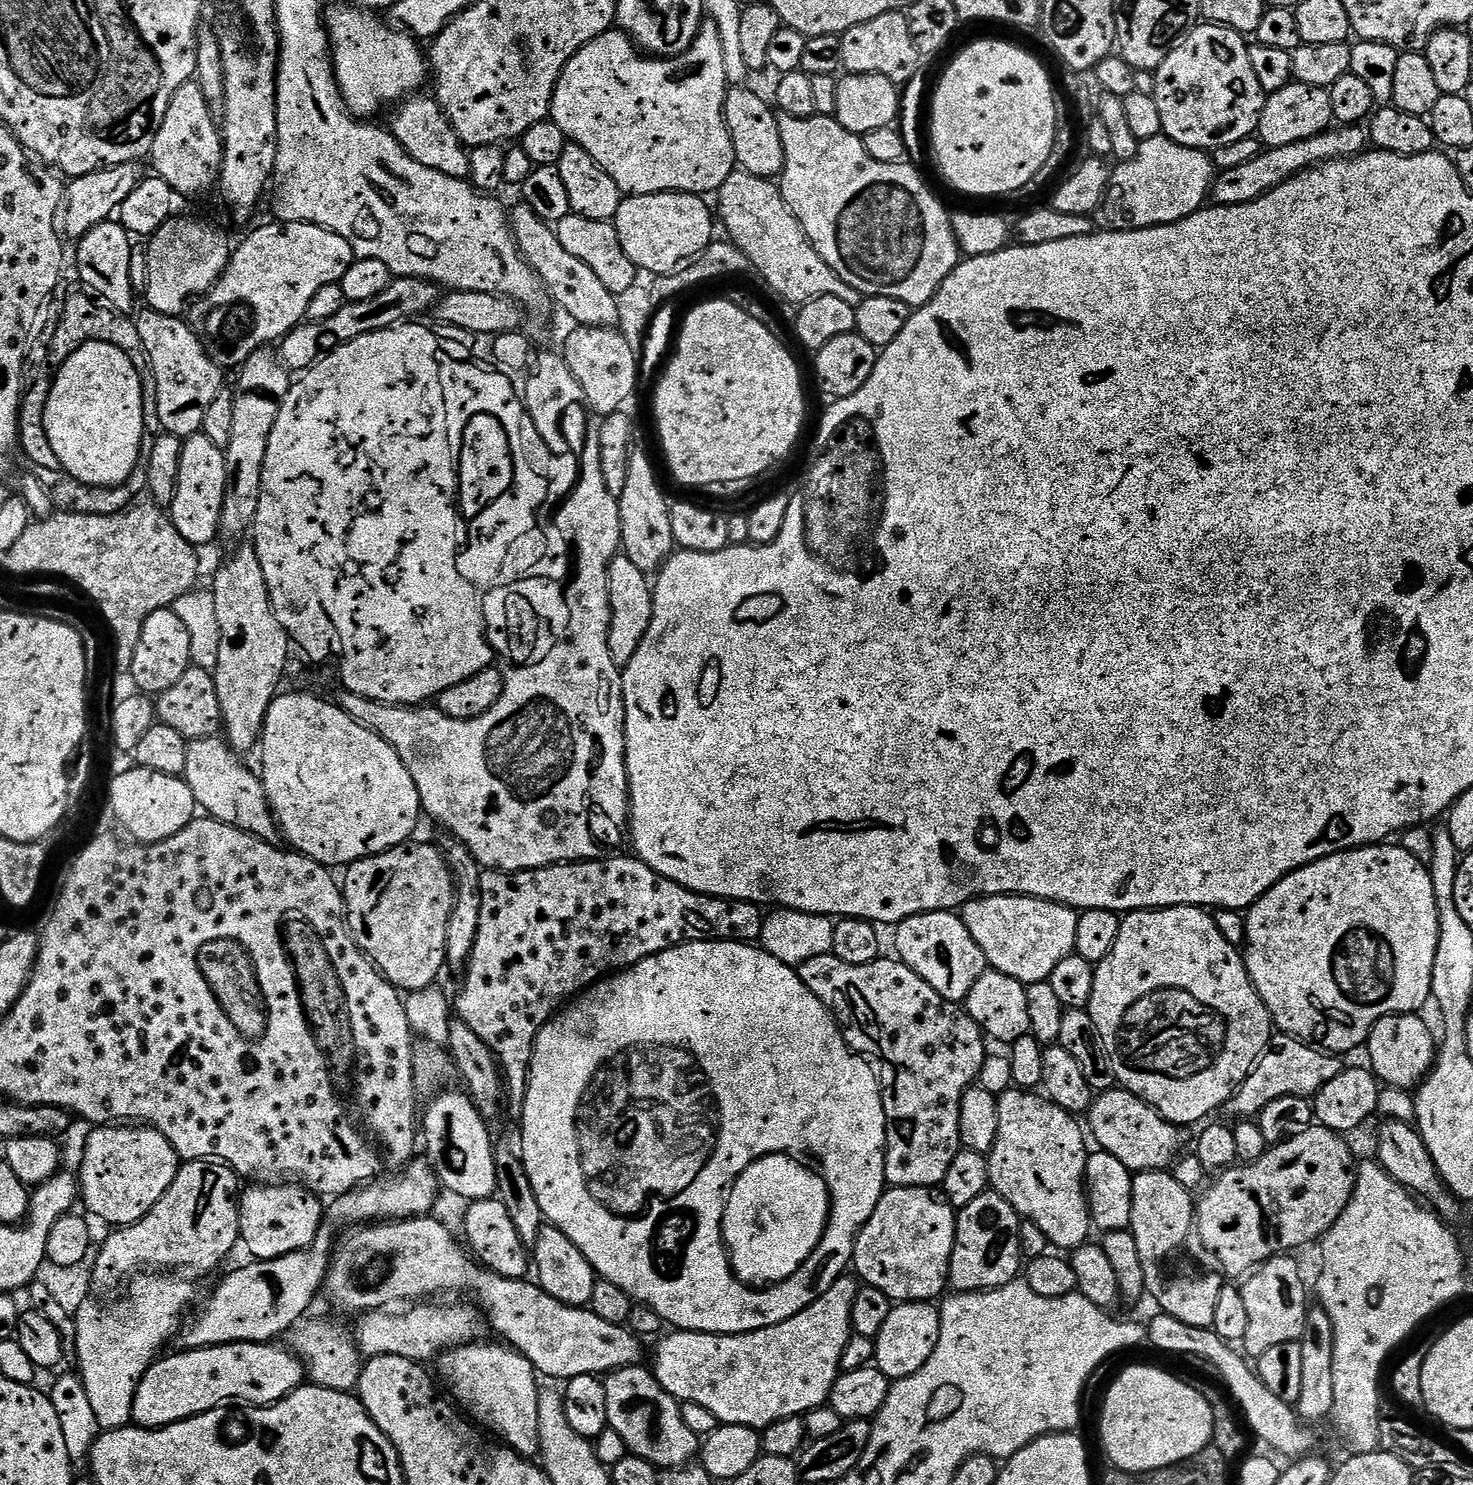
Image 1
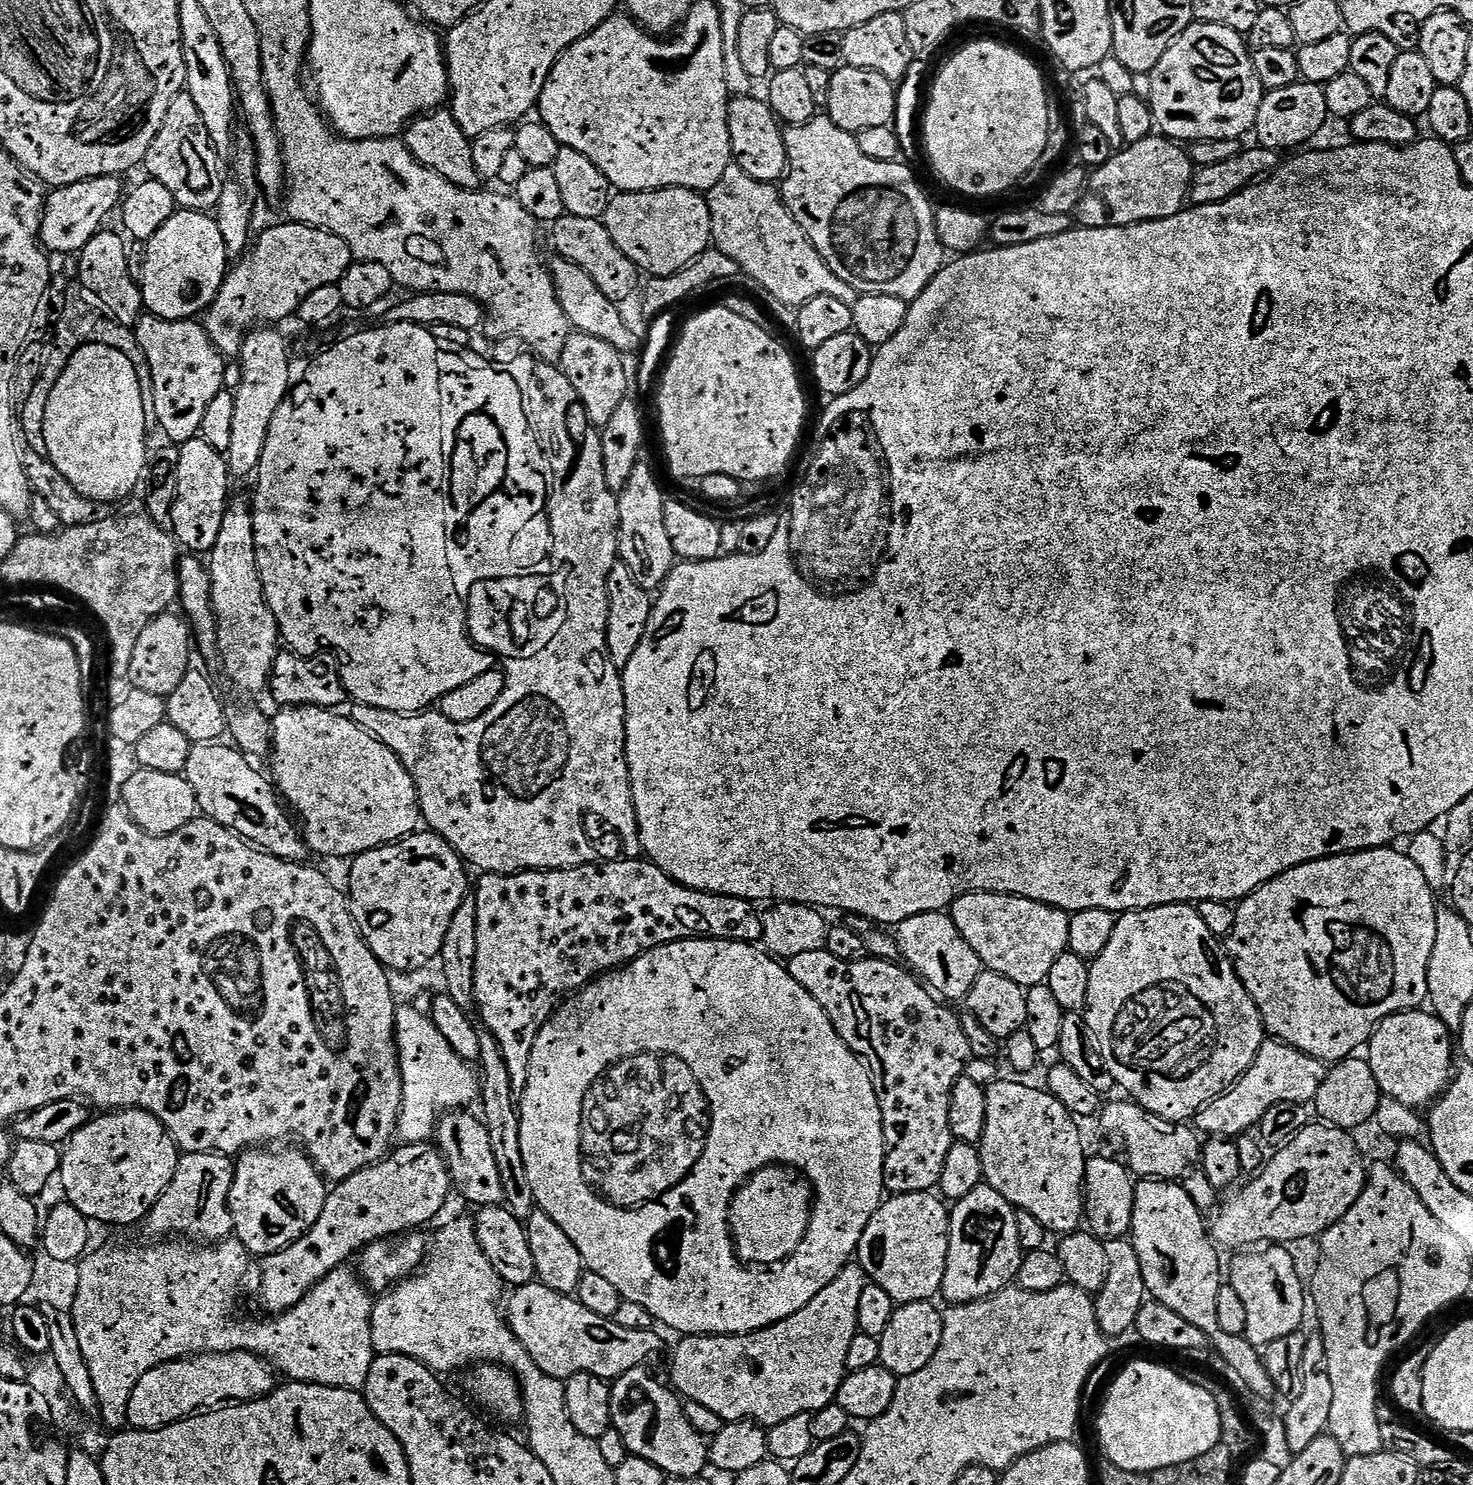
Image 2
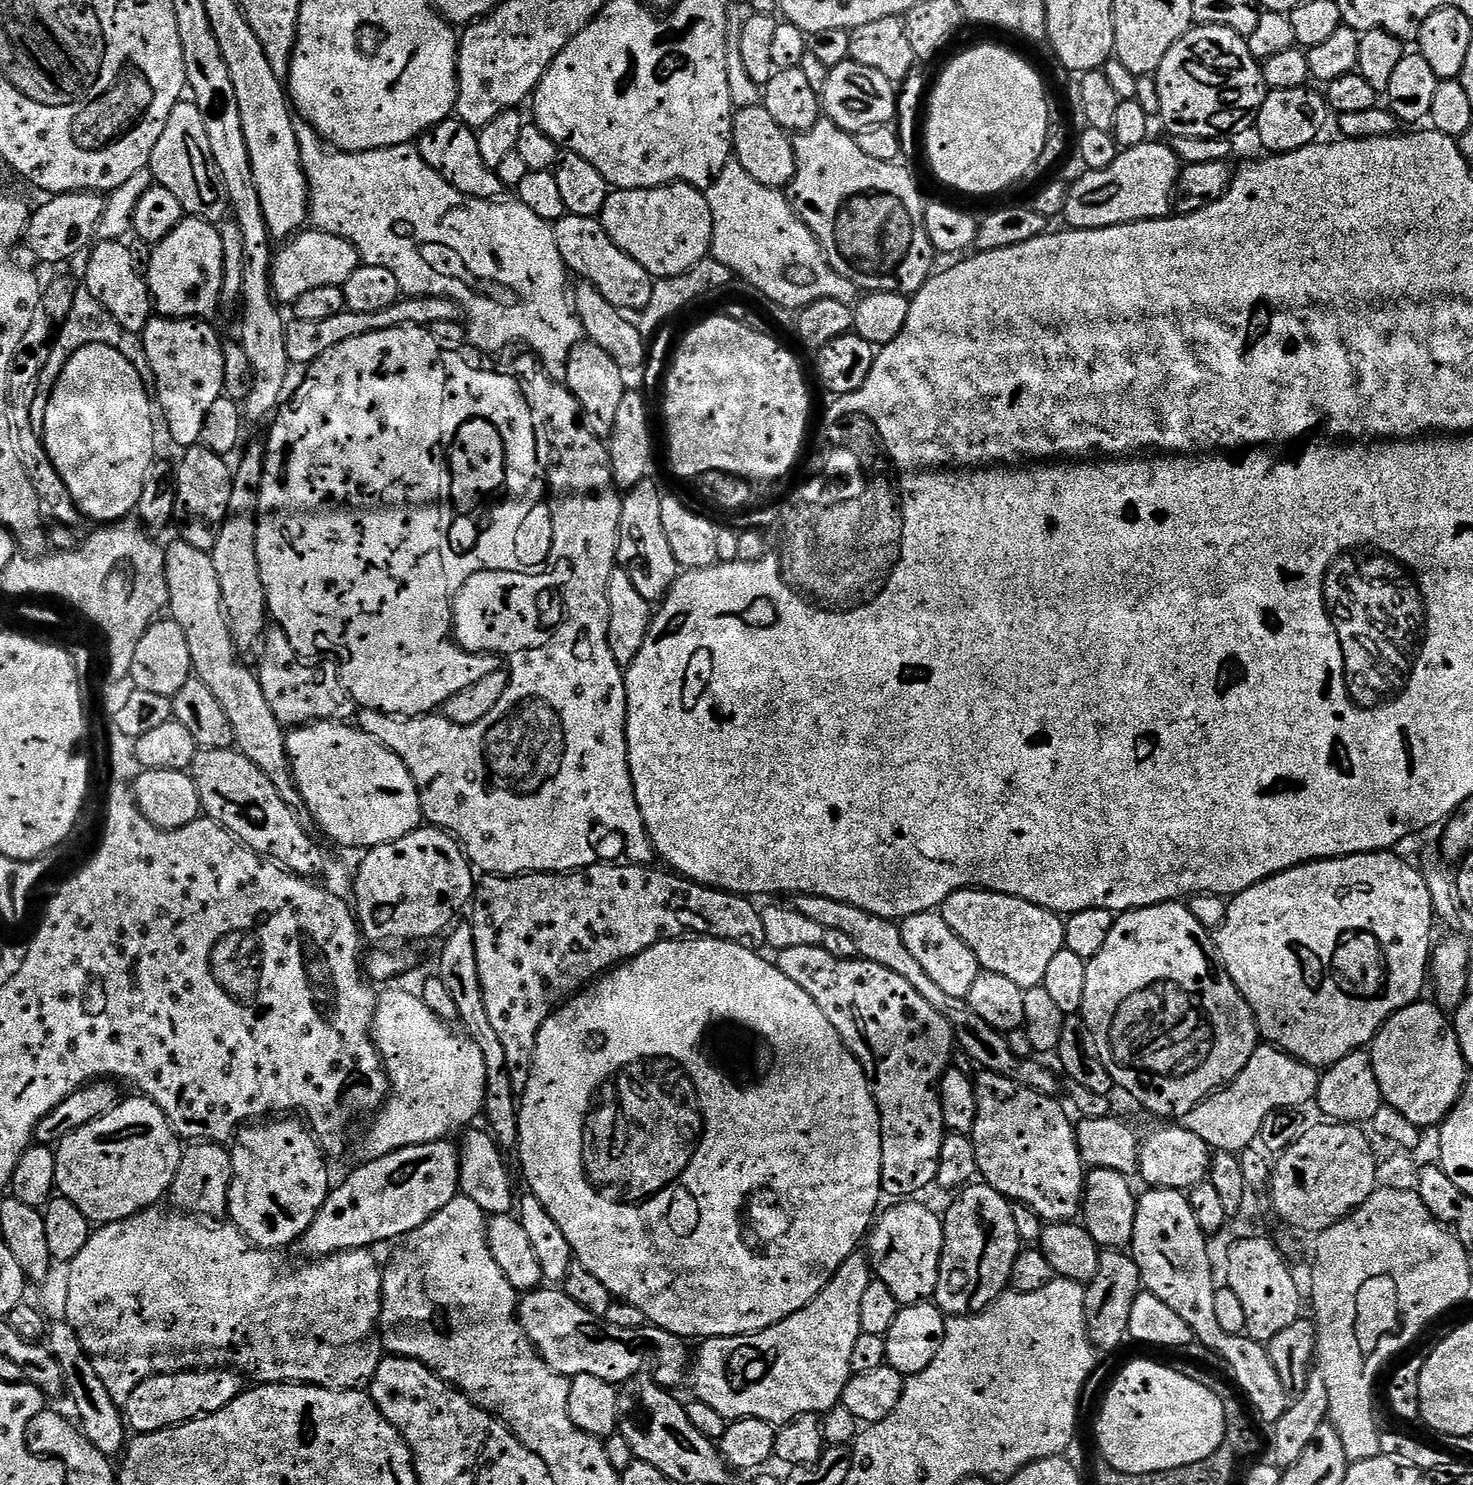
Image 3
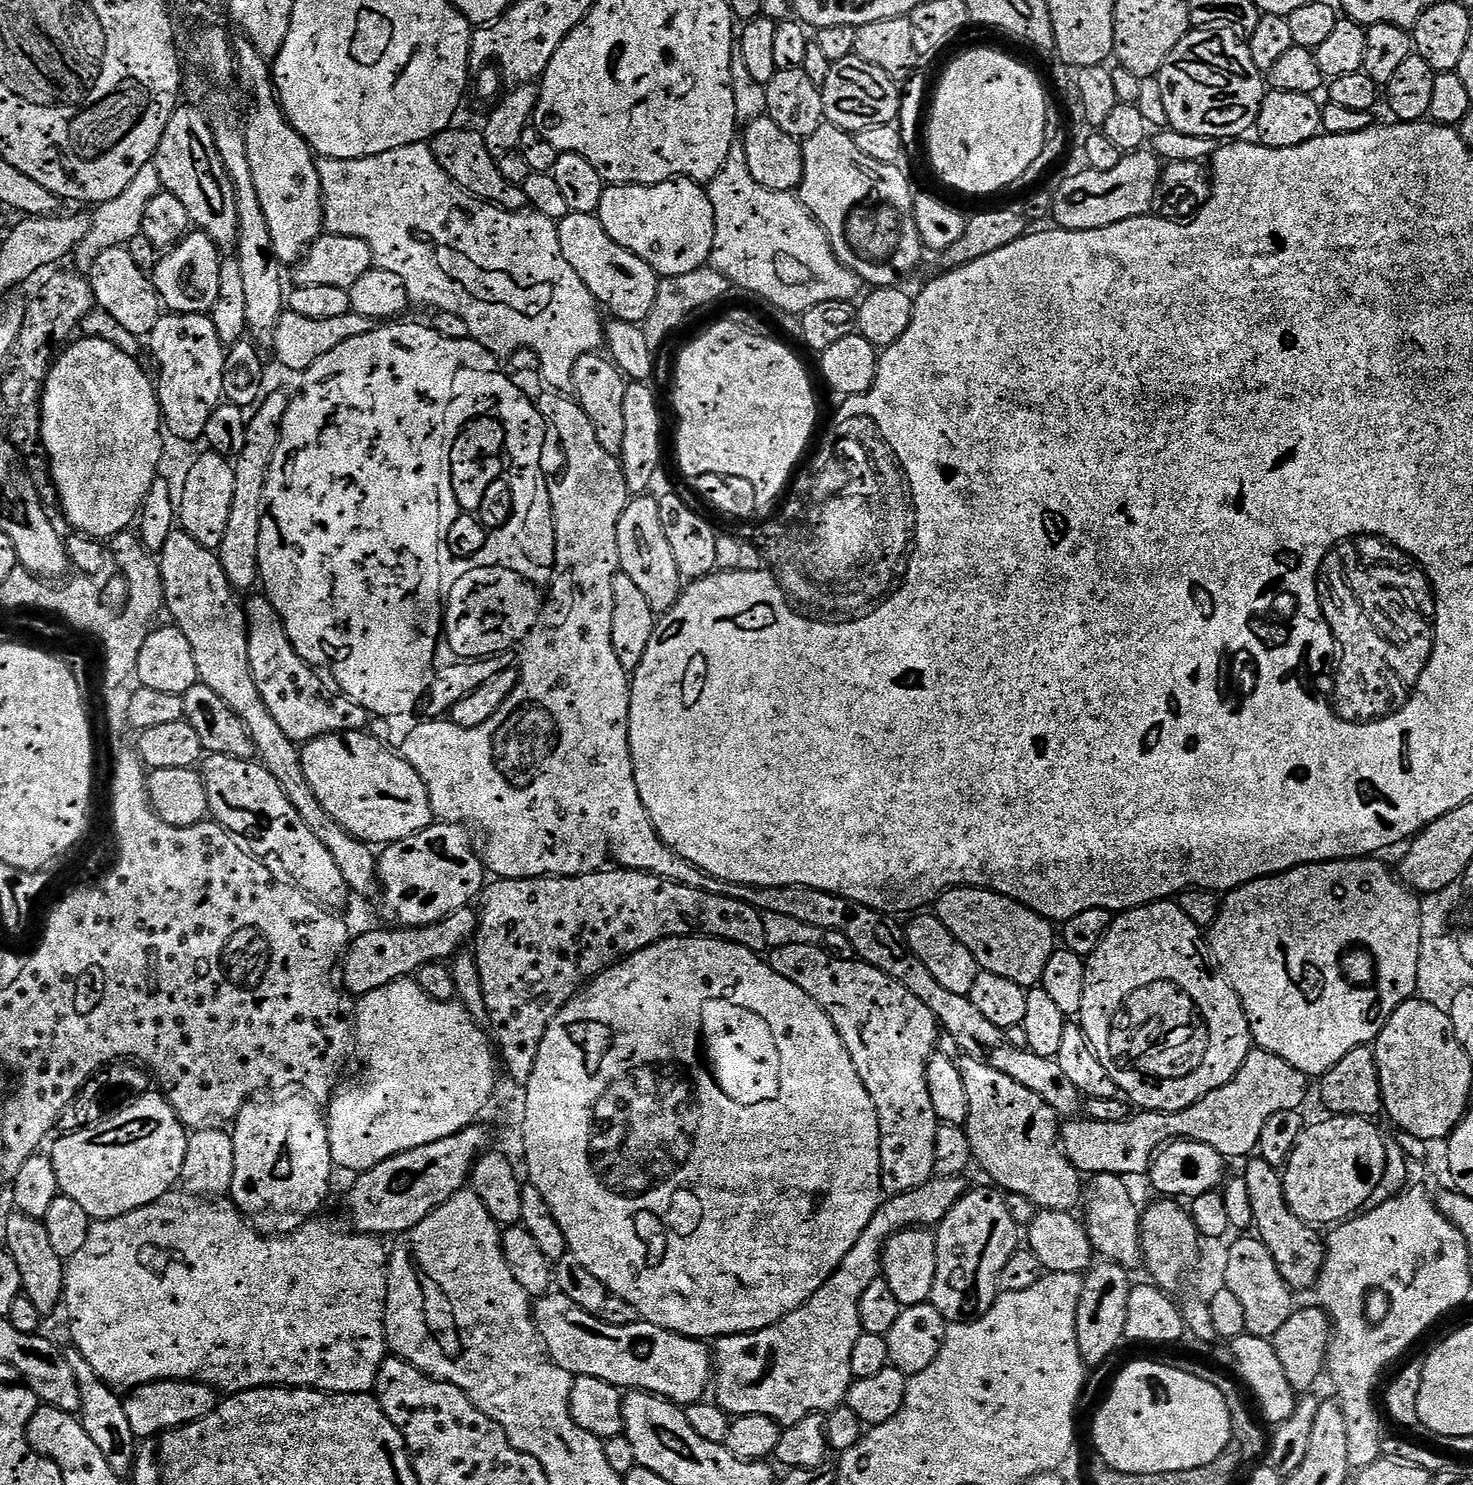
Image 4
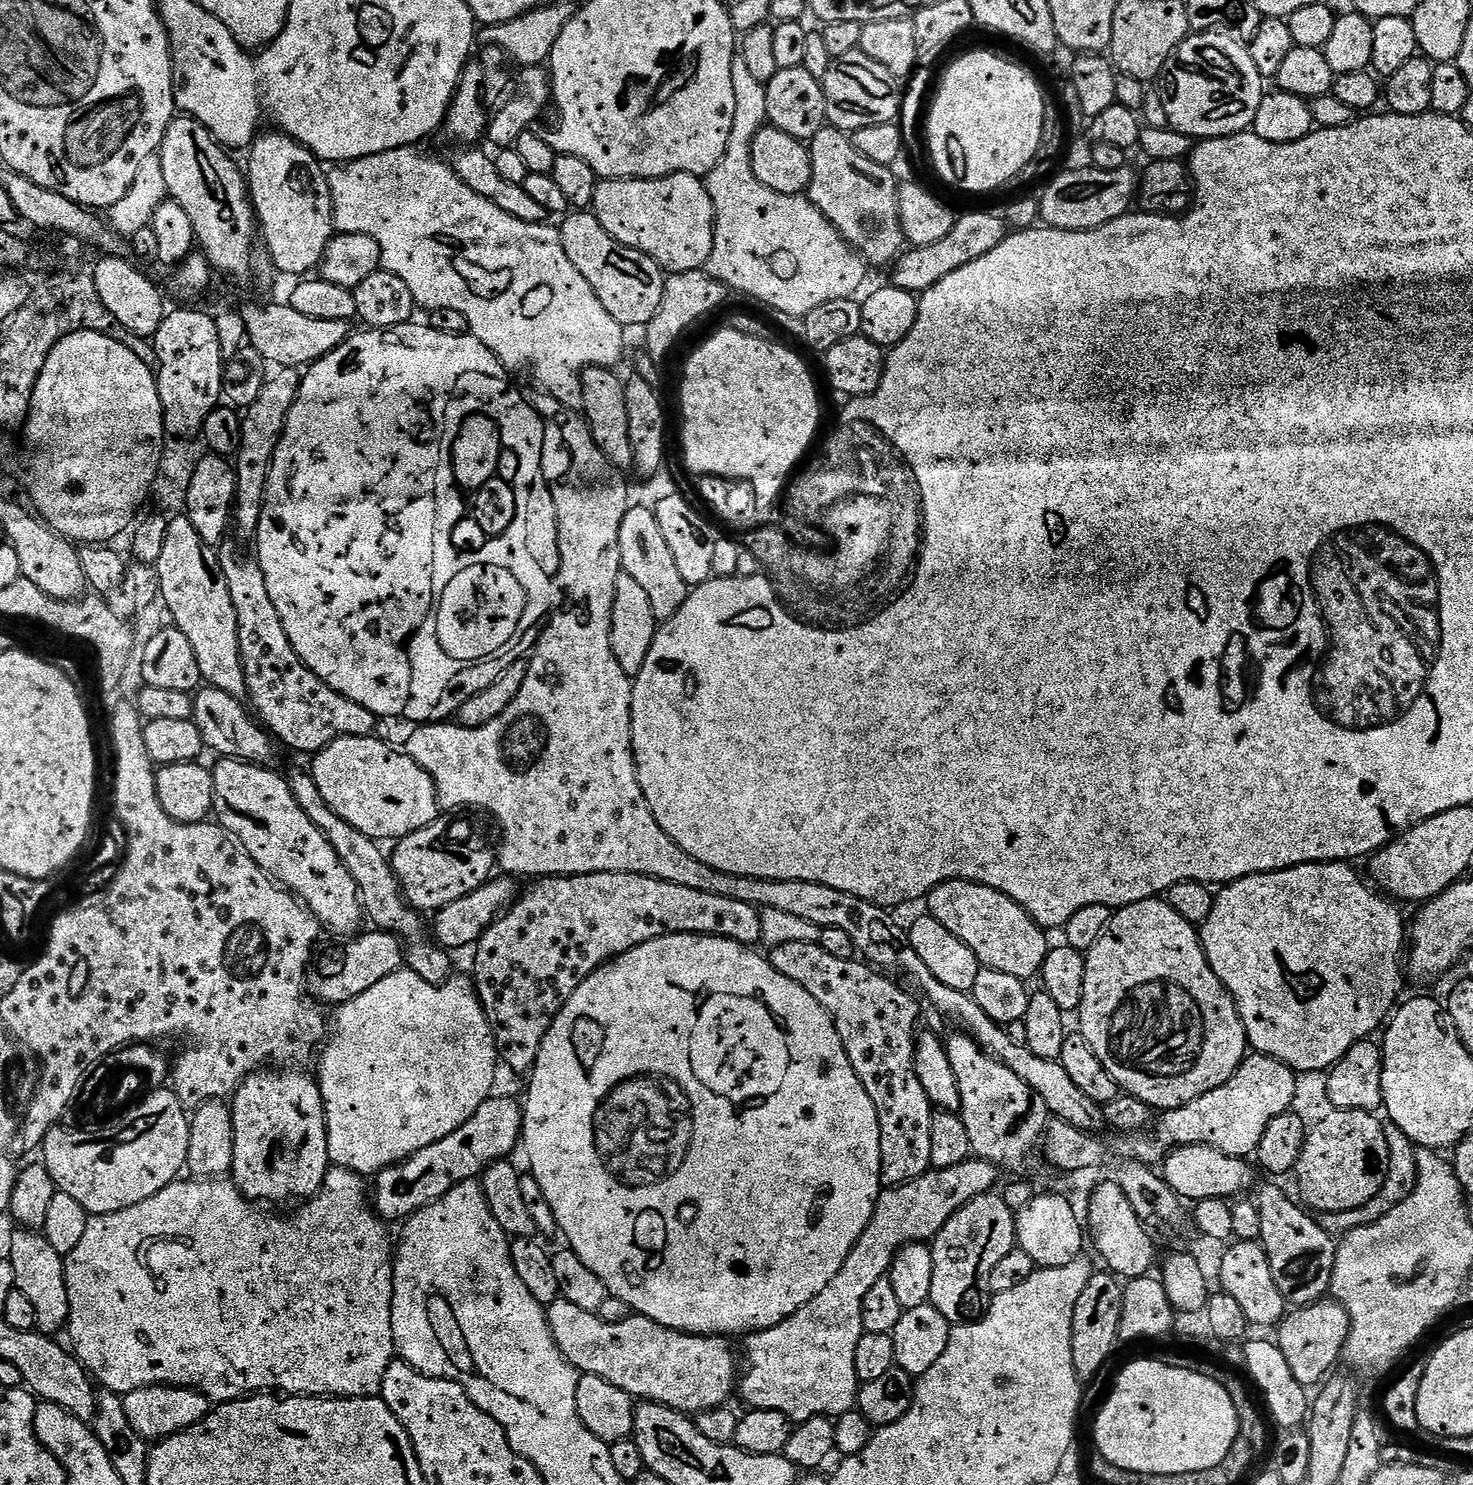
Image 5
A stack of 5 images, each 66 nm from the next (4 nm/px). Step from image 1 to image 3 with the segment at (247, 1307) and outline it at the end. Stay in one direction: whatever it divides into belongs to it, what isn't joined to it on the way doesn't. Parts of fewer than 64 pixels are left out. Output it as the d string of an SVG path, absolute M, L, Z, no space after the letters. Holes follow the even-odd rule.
M447 1139L435 1140L429 1144L419 1144L418 1146L406 1146L402 1150L397 1152L391 1152L385 1156L379 1158L369 1159L369 1164L364 1164L361 1168L356 1168L340 1185L333 1187L328 1193L326 1202L322 1206L322 1210L314 1218L314 1222L304 1232L303 1236L298 1241L298 1249L304 1255L304 1258L323 1258L326 1256L332 1256L336 1252L349 1252L352 1248L367 1248L371 1249L372 1244L384 1244L387 1240L393 1240L393 1242L399 1241L401 1238L409 1236L414 1230L418 1230L427 1220L434 1218L434 1214L438 1214L438 1210L442 1210L442 1206L446 1206L456 1197L460 1192L460 1153L456 1147Z

